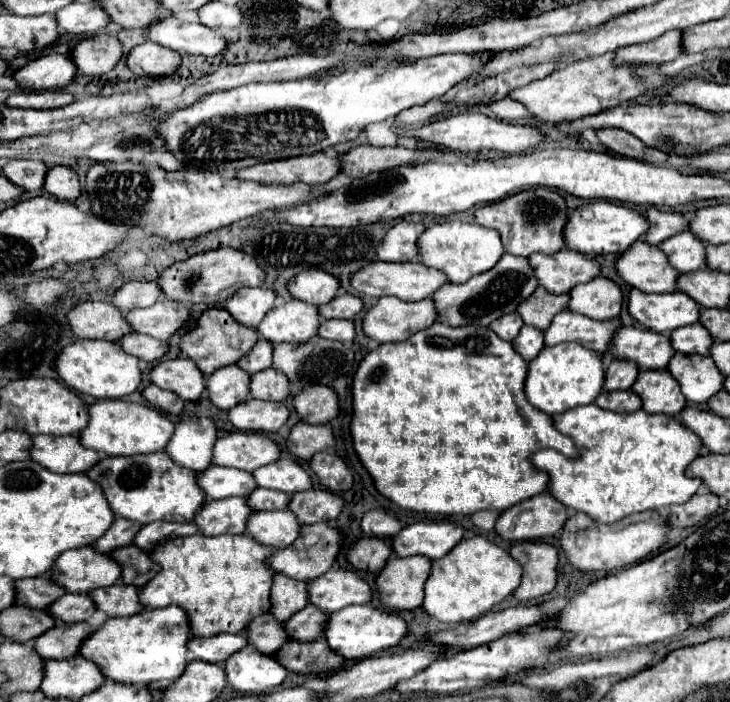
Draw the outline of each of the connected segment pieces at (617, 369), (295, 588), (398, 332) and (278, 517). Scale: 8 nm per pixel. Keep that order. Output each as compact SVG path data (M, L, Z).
M613 360L607 370L605 370L605 384L603 390L605 392L613 392L613 390L629 390L631 384L635 382L639 374L639 368L631 362L623 362L623 360Z
M283 574L273 576L273 586L271 586L271 614L279 620L285 622L293 612L301 610L307 604L307 592L305 592L305 582L291 580Z
M395 296L379 298L363 318L363 334L377 342L401 342L423 328L433 324L437 314L433 312L433 300L403 302Z
M277 510L277 512L253 512L247 520L245 534L253 540L273 546L273 548L285 548L293 544L297 538L299 524L297 518L289 510Z

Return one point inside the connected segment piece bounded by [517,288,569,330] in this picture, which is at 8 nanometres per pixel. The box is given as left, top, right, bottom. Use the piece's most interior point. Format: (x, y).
(540, 307)

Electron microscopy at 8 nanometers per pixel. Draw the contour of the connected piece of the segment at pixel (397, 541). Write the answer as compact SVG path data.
M415 522L391 538L395 556L421 554L429 560L445 556L463 538L463 528L449 522Z

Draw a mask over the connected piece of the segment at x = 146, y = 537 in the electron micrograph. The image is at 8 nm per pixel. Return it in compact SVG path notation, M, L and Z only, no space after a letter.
M151 522L145 524L133 538L133 546L149 552L153 550L155 544L159 544L161 540L169 540L169 538L177 538L177 536L191 536L197 534L197 526L193 522L185 522L185 524L169 524L169 522Z

